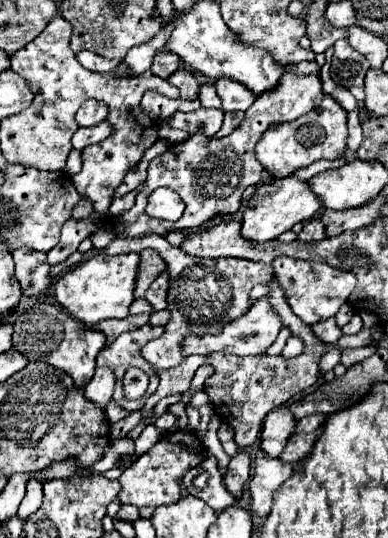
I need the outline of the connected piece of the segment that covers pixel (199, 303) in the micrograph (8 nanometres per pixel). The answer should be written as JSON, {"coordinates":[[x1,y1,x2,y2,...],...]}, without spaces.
{"coordinates":[[157,234,143,236,143,238,115,238,105,246,105,254,115,256,115,254,129,254,129,252,140,253,143,248,157,250,161,258,167,262,167,272,171,276,169,304,167,304,167,310,171,312,171,320,165,326,165,334,161,338,151,340,141,348,141,356,157,368,179,366,185,360,179,346,185,334,193,332,197,336,203,336,203,334,221,332,223,324,243,316,249,310,251,288,273,278,271,264,251,262,243,258,203,260,183,252,181,248,171,246,163,236,157,236]]}

